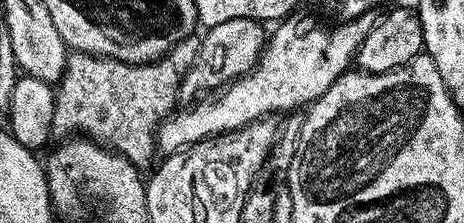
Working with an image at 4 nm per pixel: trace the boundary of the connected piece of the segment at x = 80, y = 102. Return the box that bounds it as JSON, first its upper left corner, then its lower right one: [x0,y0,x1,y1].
[52,37,199,167]

